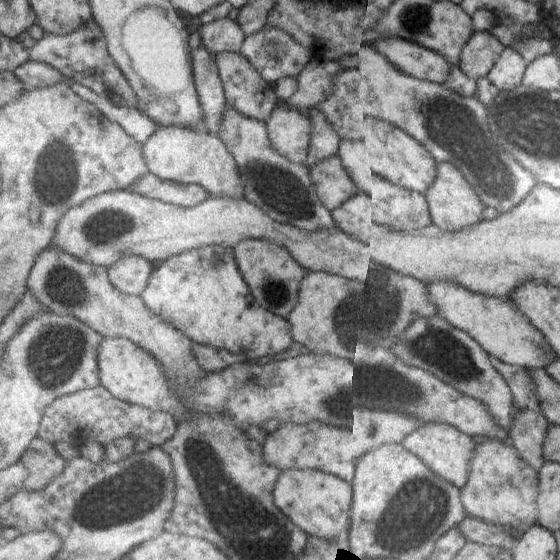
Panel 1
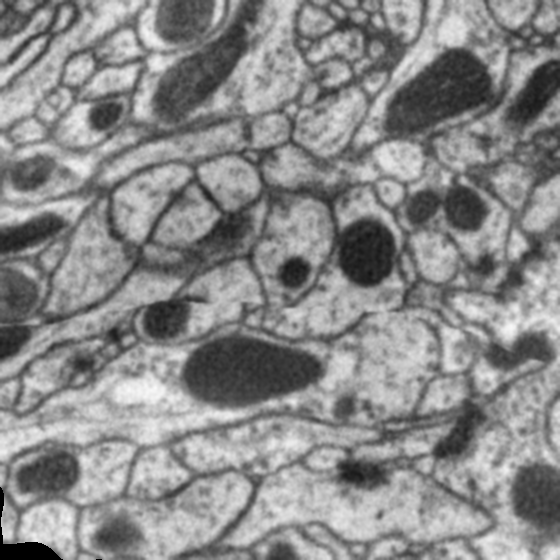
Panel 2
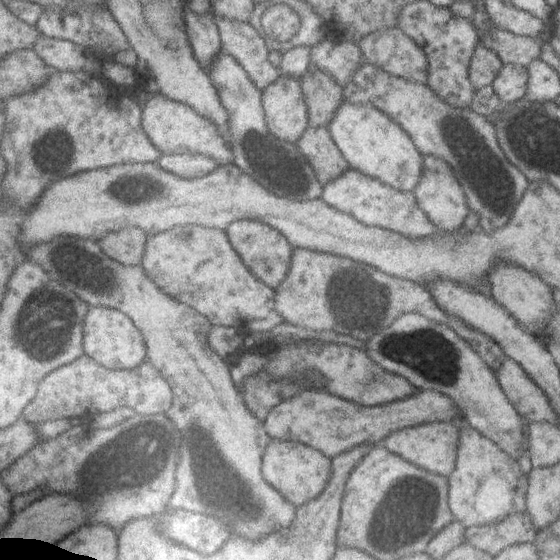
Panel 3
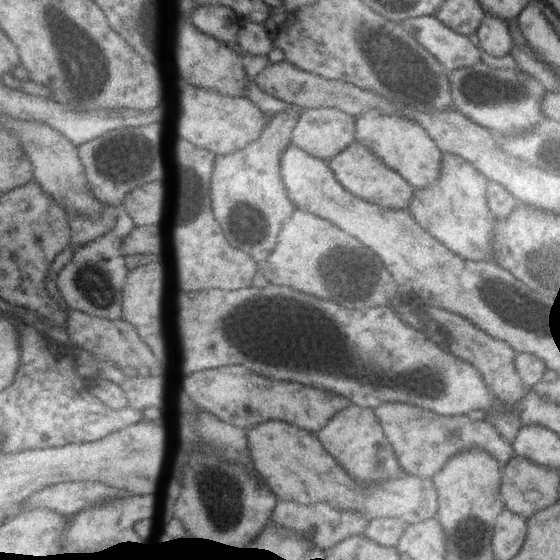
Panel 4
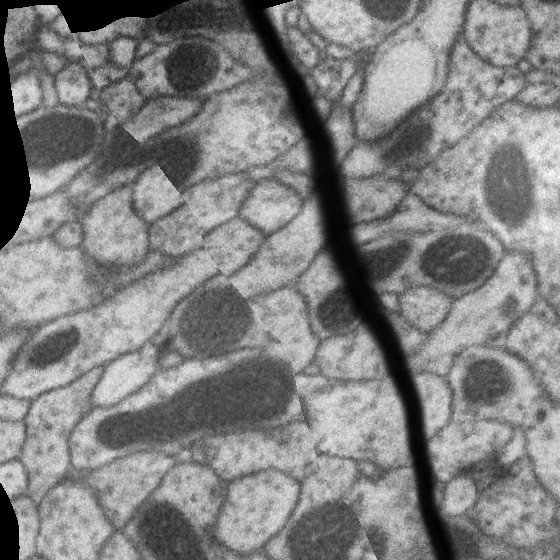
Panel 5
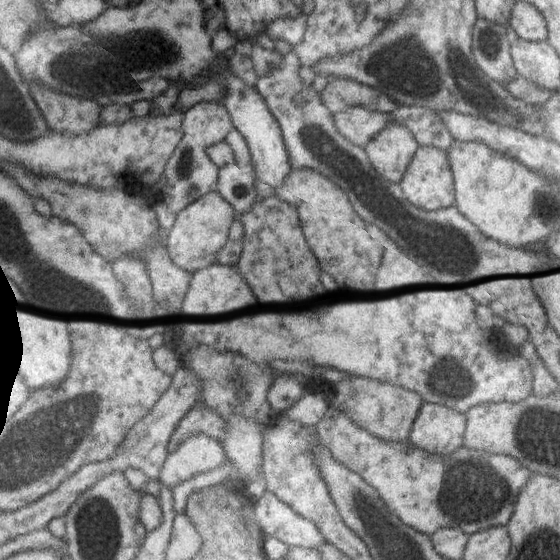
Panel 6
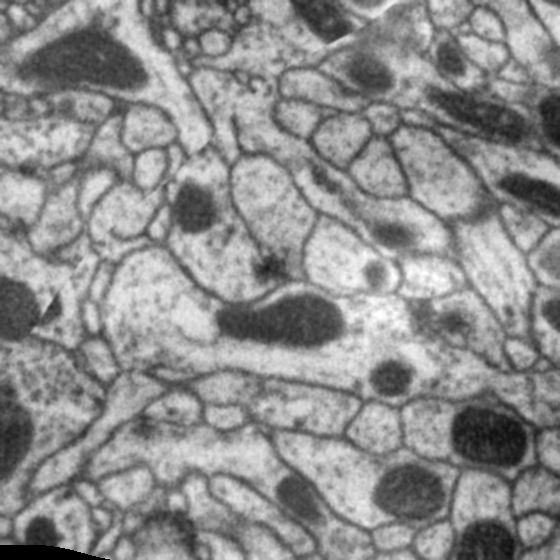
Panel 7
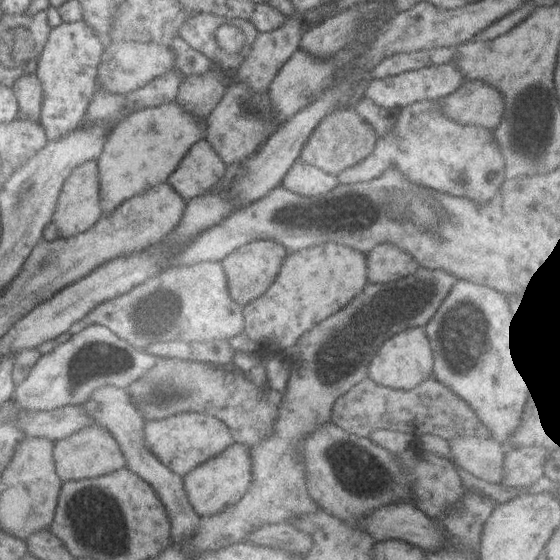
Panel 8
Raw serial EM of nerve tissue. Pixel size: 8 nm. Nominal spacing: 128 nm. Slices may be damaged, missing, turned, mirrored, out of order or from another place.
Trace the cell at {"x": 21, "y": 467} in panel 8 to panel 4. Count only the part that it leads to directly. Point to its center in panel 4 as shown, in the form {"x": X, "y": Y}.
{"x": 468, "y": 486}

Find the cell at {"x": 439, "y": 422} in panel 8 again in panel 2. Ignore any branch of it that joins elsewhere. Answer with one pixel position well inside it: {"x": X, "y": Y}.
{"x": 443, "y": 394}

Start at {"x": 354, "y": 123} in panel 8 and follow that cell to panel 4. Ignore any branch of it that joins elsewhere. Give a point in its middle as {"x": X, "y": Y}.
{"x": 222, "y": 124}

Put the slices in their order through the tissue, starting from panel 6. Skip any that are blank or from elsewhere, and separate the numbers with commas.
6, 7, 2, 4, 5, 1, 3, 8

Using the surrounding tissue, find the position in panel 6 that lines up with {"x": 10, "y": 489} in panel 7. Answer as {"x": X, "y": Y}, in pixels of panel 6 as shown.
{"x": 73, "y": 482}

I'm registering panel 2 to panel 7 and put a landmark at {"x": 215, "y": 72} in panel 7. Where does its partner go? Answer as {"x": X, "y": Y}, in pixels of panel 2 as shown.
{"x": 336, "y": 103}

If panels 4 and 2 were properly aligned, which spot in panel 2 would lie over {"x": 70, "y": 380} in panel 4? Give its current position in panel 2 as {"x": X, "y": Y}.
{"x": 481, "y": 438}

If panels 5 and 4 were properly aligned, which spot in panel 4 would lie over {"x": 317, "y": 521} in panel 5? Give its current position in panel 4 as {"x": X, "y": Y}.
{"x": 221, "y": 465}

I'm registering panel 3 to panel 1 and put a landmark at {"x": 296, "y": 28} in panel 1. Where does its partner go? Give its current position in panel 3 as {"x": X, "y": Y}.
{"x": 300, "y": 3}

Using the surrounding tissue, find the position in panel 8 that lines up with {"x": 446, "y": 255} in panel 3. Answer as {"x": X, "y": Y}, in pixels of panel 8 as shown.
{"x": 61, "y": 269}

